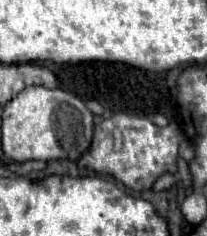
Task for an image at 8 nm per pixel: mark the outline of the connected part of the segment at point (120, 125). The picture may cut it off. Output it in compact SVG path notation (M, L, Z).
M118 113L96 127L92 147L80 159L80 165L92 167L98 173L114 175L118 181L134 191L146 191L152 187L156 177L176 171L178 145L182 139L184 133L176 123L170 123L168 127L156 127L146 117Z

